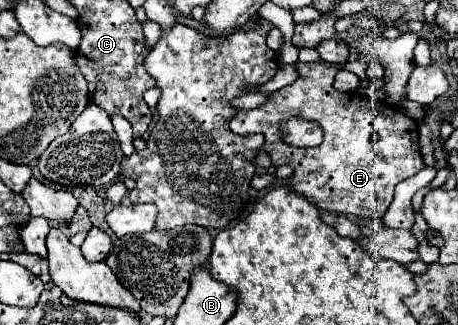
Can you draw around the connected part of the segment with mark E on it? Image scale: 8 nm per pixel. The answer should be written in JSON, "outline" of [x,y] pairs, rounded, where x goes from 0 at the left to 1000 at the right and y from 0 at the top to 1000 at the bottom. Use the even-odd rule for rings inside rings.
{"outline":[[[648,191],[653,240],[587,295],[566,332],[522,342],[500,375],[513,412],[570,406],[579,418],[579,462],[600,511],[640,511],[640,578],[670,597],[683,622],[736,658],[766,658],[784,671],[836,671],[858,622],[862,572],[906,542],[928,505],[915,468],[915,394],[893,357],[876,357],[862,332],[823,345],[801,295],[779,283],[727,277],[727,240],[745,203],[714,191]],[[631,363],[662,363],[705,394],[710,431],[688,455],[644,455],[618,437],[614,382]]]}

